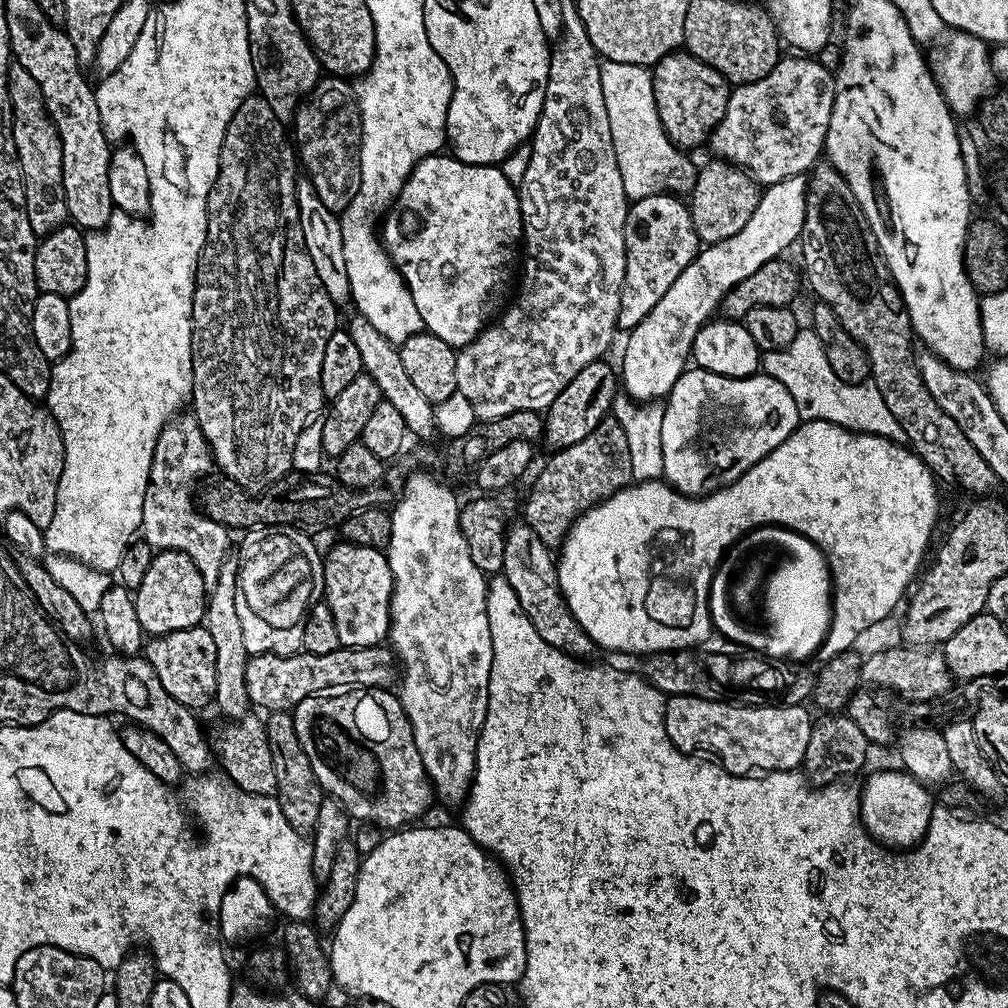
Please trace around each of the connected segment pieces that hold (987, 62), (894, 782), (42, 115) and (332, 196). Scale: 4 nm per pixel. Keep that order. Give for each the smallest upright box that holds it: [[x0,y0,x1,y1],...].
[[930,31,998,117],[859,770,934,850],[8,62,70,238],[294,75,364,212]]

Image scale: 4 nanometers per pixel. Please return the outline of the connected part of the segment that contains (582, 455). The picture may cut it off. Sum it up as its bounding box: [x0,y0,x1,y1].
[522,418,633,550]

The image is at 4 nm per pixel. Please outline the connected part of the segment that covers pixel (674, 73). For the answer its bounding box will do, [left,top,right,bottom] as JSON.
[651,50,730,150]

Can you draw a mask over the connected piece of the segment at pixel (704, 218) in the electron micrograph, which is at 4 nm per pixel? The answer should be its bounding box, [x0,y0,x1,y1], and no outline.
[690,158,761,245]

